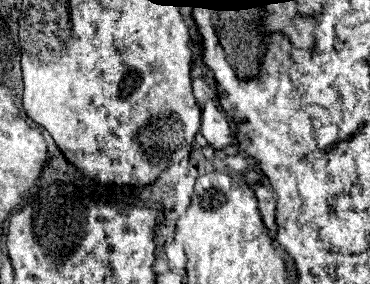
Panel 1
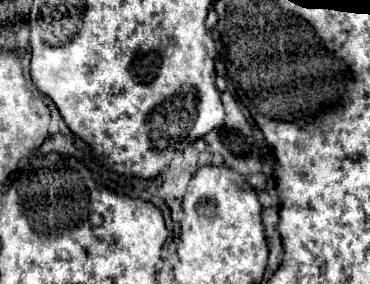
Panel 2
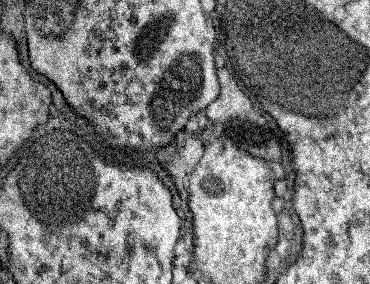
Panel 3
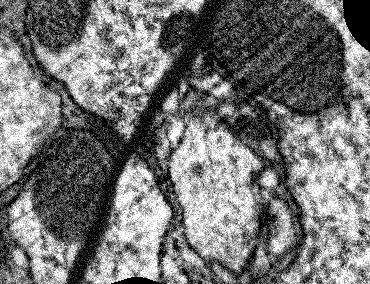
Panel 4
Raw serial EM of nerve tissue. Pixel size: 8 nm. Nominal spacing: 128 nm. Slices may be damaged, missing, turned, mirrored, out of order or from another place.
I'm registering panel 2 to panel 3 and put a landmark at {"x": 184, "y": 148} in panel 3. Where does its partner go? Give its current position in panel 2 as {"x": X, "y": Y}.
{"x": 181, "y": 160}

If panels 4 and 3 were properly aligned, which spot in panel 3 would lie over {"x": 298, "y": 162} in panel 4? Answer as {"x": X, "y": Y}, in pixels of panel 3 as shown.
{"x": 313, "y": 178}

